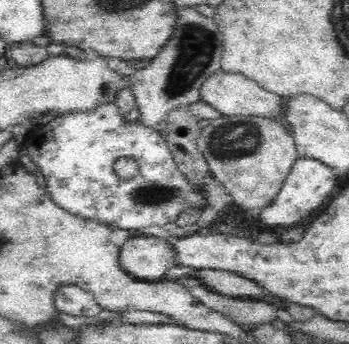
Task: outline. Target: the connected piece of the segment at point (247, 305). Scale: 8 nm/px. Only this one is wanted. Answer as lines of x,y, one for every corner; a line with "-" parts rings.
199,278
183,280
184,285
193,297
197,298
204,306
222,314
225,318
239,325
258,325
271,323
275,320
277,309
255,299
224,296
207,288

